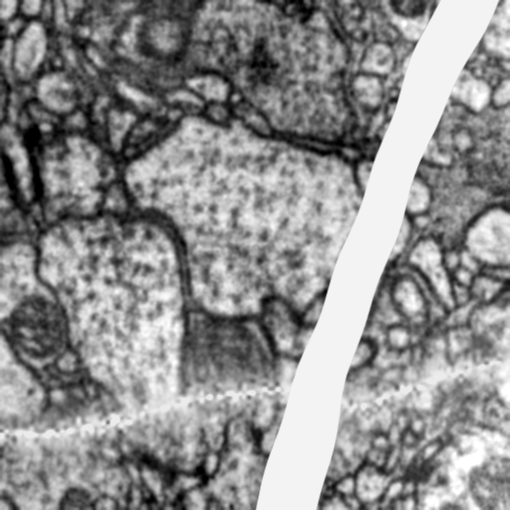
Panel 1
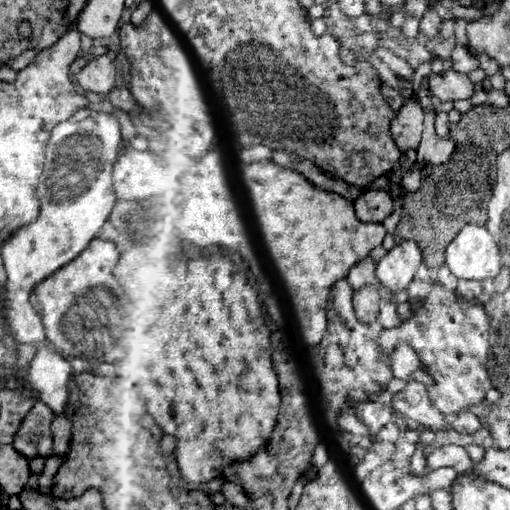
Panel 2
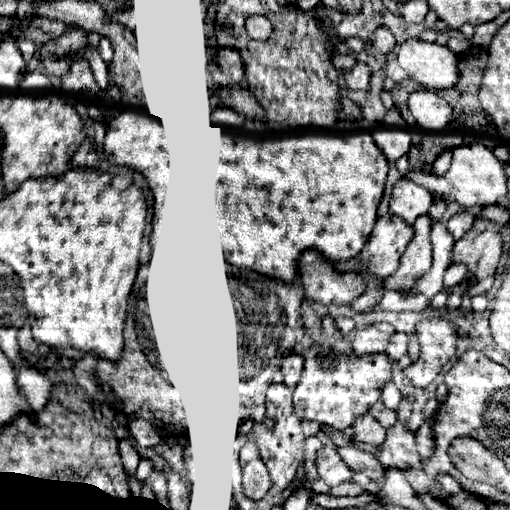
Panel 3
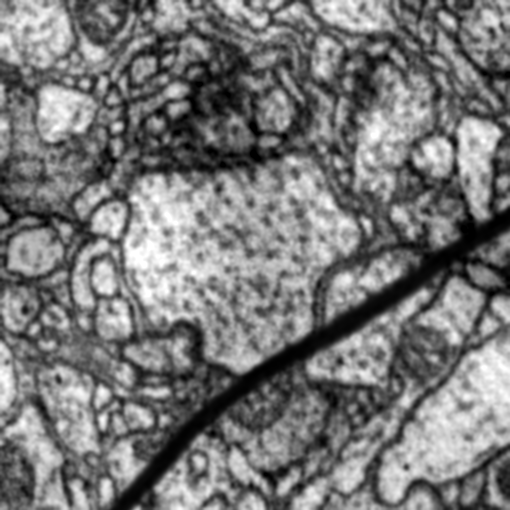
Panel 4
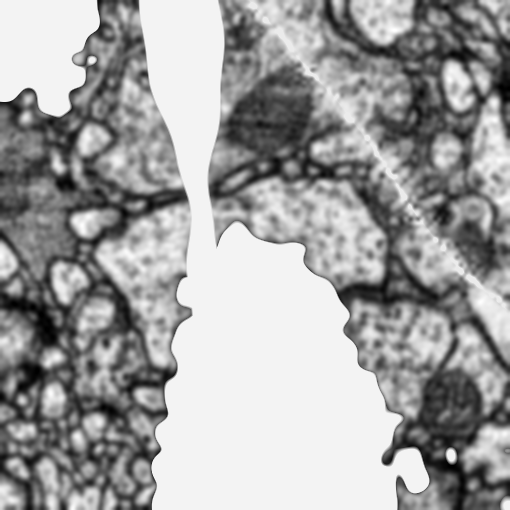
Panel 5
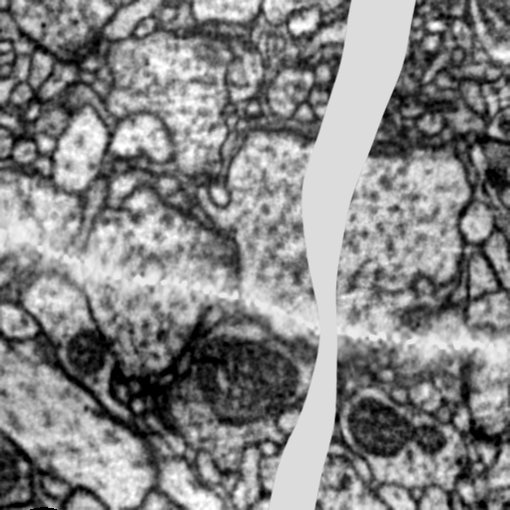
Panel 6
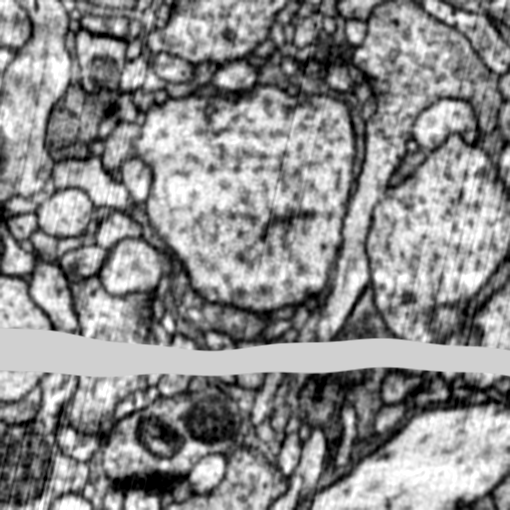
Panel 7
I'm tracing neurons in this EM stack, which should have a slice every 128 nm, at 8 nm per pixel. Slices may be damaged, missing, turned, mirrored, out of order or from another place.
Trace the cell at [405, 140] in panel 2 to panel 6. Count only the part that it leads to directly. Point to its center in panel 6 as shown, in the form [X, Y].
[430, 122]

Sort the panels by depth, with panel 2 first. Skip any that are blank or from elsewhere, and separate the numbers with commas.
2, 5, 1, 3, 4, 6, 7

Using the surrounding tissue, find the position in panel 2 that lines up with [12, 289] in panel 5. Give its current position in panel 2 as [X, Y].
[457, 284]

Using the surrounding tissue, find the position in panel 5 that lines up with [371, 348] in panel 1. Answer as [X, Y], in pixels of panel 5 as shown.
[119, 376]

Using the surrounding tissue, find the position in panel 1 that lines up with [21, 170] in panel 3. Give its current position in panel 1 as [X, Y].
[55, 196]

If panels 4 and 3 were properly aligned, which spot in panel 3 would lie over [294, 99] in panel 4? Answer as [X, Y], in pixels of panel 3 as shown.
[226, 44]

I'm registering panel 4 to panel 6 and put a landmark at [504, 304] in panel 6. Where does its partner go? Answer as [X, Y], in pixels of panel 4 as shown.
[82, 306]

